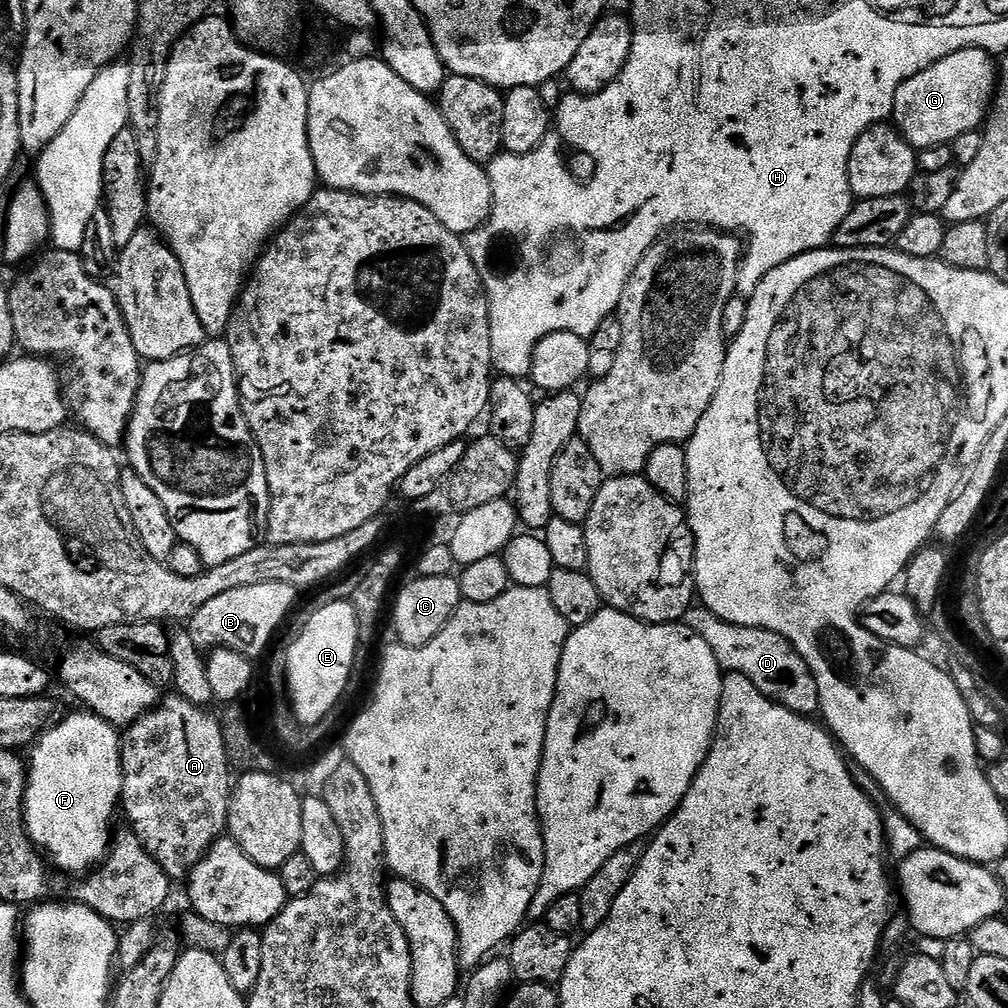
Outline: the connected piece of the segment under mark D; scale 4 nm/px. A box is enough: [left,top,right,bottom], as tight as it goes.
[680,606,820,717]

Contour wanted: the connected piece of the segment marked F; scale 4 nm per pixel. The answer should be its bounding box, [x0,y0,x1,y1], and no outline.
[24,712,124,874]

